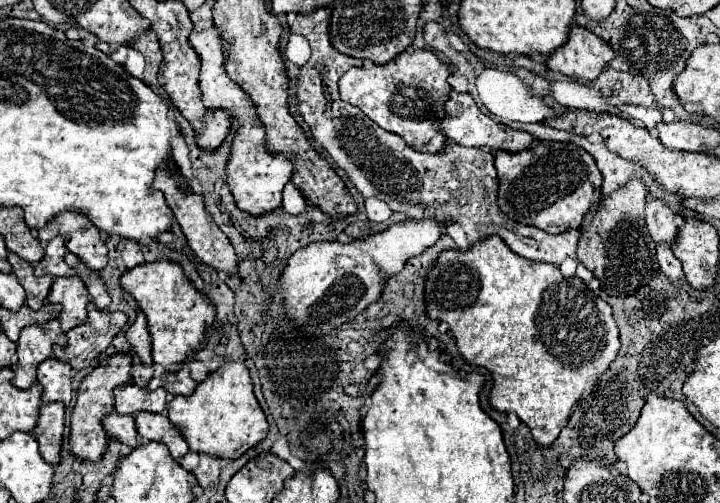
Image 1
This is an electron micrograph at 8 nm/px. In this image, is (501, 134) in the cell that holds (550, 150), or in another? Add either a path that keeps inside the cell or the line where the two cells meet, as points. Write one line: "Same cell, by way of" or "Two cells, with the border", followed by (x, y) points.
Two cells, with the border (494, 153), (499, 150), (506, 150), (512, 153), (517, 153), (518, 151), (525, 151), (526, 149), (532, 148), (536, 144), (536, 141)

